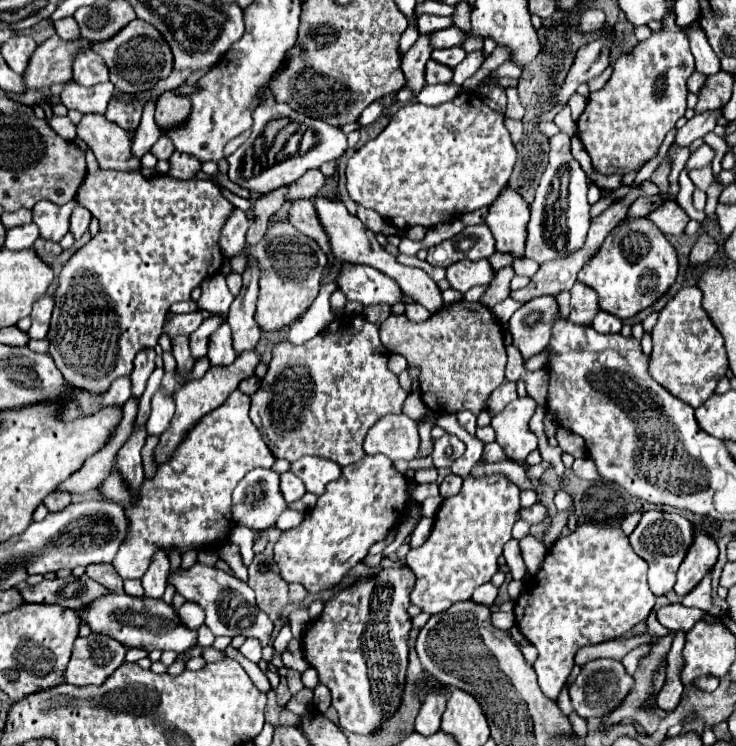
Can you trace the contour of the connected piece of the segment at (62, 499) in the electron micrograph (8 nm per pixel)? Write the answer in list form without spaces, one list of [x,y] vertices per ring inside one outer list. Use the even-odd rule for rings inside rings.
[[[52,492],[50,496],[44,498],[44,506],[48,508],[48,512],[60,512],[70,504],[70,494],[66,492]]]

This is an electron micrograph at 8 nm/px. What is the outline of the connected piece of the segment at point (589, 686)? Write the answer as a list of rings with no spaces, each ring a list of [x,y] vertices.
[[[604,658],[604,660],[592,660],[584,664],[582,672],[578,674],[578,680],[572,682],[568,692],[578,716],[590,720],[590,718],[604,718],[608,712],[612,712],[632,688],[634,688],[634,678],[624,670],[624,664],[618,660]]]

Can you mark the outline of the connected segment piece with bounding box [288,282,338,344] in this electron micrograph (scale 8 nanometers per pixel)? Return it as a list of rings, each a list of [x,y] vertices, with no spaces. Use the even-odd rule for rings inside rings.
[[[328,282],[322,286],[318,298],[314,300],[314,304],[292,324],[288,340],[292,344],[304,344],[306,340],[314,338],[326,324],[330,324],[334,320],[334,314],[330,310],[330,294],[338,288],[336,282]]]

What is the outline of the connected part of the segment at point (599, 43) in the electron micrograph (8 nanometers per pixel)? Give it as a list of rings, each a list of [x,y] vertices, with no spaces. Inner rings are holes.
[[[606,36],[580,48],[580,52],[576,54],[576,60],[568,72],[566,82],[562,84],[560,92],[556,94],[556,104],[566,104],[568,98],[576,92],[576,88],[582,82],[588,82],[590,78],[600,76],[610,64],[608,56],[610,56],[610,44],[608,44]]]

